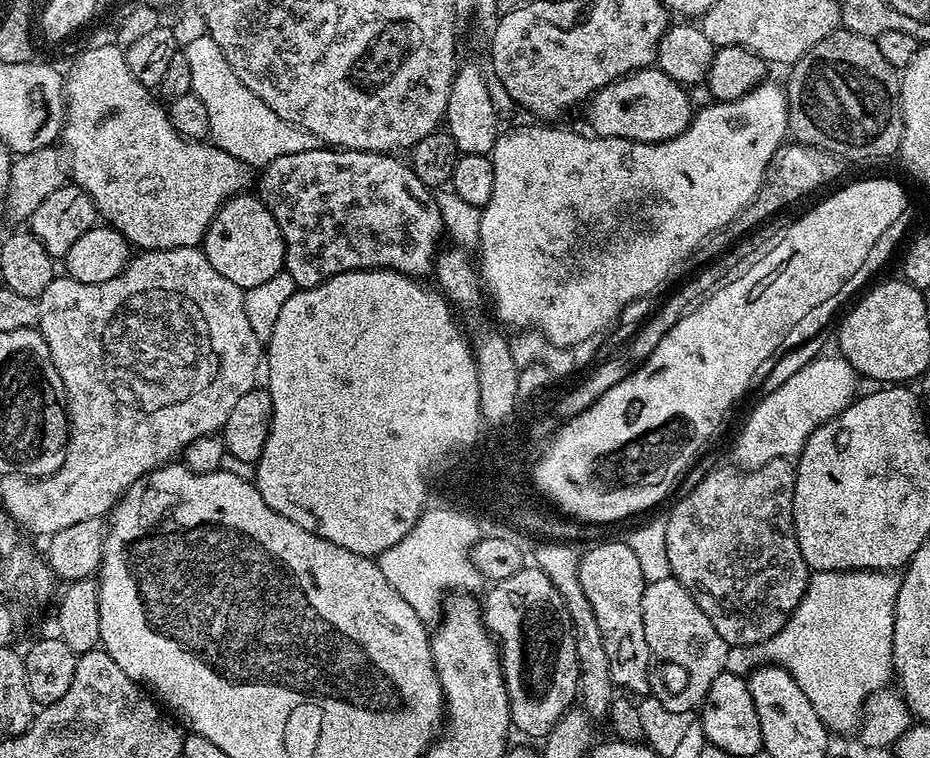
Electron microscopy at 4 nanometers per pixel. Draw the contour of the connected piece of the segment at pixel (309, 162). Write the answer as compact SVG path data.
M317 146L298 154L282 154L263 165L264 173L258 176L258 199L278 222L284 239L284 271L292 277L297 289L317 288L343 272L387 270L424 278L433 271L441 247L444 217L436 205L433 189L424 185L405 161L403 164L393 156L360 152L357 148L337 150L332 146Z

